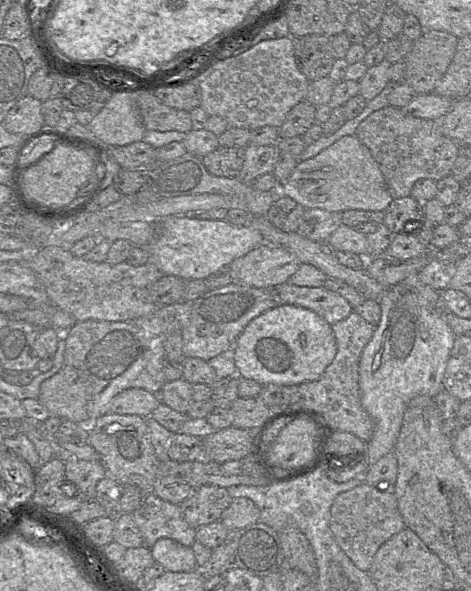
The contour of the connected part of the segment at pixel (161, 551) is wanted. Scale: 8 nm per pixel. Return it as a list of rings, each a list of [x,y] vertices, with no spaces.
[[[168,538],[159,539],[151,548],[151,553],[154,561],[167,572],[191,572],[197,567],[191,547]]]

